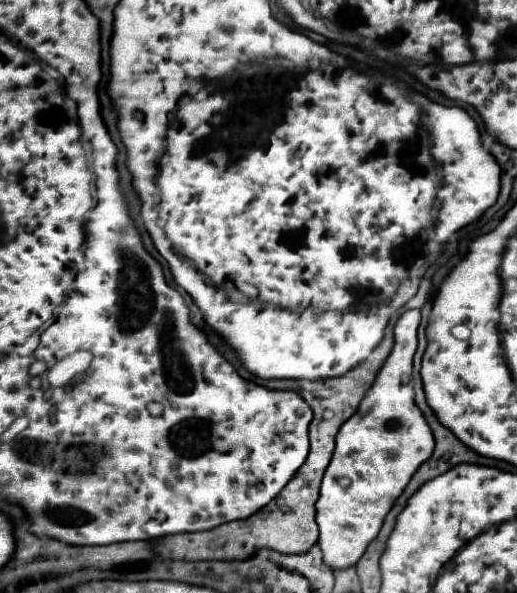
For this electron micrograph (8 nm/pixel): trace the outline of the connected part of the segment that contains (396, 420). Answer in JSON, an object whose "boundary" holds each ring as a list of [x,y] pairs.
{"boundary":[[[407,310],[397,326],[395,326],[395,346],[389,354],[387,362],[383,364],[383,370],[379,372],[379,378],[371,386],[371,390],[365,394],[363,402],[359,404],[359,410],[341,426],[337,434],[337,446],[333,452],[333,458],[325,470],[323,482],[321,482],[321,496],[317,500],[317,526],[319,526],[319,546],[323,552],[323,566],[331,566],[331,570],[345,570],[359,562],[367,546],[373,542],[373,538],[379,534],[383,526],[383,518],[391,510],[395,498],[403,492],[407,482],[411,480],[411,474],[433,454],[435,440],[431,434],[431,428],[423,416],[423,412],[415,404],[415,392],[413,392],[413,354],[417,350],[417,328],[421,322],[419,310]]]}

